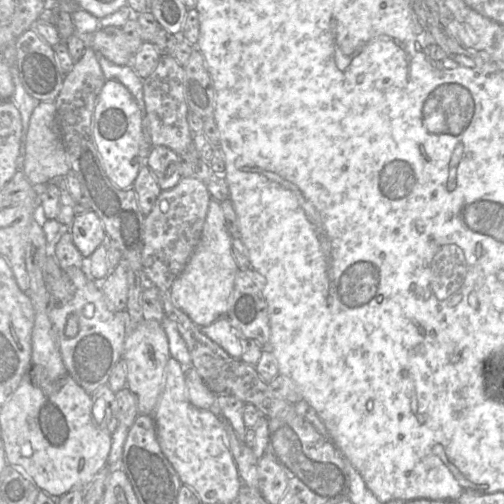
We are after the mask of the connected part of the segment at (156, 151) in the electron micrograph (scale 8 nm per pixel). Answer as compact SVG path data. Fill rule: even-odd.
M152 146L147 159L161 190L172 189L182 178L179 155L165 146Z

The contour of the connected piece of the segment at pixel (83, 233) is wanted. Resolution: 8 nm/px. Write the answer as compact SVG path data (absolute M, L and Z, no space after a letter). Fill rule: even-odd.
M94 211L75 215L70 225L73 243L84 258L89 258L102 244L105 229L102 221Z

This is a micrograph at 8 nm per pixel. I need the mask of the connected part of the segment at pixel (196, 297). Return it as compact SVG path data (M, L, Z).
M211 198L201 237L183 271L173 281L170 295L178 308L198 326L208 326L227 316L238 266L232 255L232 237L228 233L220 202Z

